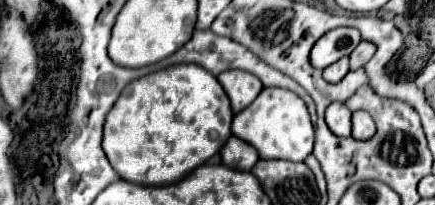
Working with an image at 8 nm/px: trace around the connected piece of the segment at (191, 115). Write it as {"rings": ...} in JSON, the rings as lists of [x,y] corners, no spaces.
{"rings":[[[173,65],[133,81],[109,111],[103,131],[103,151],[123,181],[135,185],[169,185],[183,179],[195,167],[205,165],[231,137],[233,111],[217,77],[199,65]]]}

